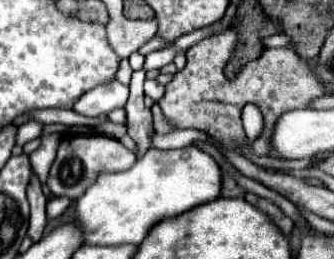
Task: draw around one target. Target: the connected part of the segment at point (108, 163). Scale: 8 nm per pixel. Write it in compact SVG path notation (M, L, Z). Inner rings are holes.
M91 134L91 136L69 136L65 140L61 140L59 150L57 150L57 158L51 166L49 178L47 178L47 186L51 190L53 196L67 196L71 200L77 200L79 196L83 196L83 192L95 184L97 176L101 172L119 172L119 170L127 170L135 164L137 156L133 152L129 152L119 140L103 136L103 134Z

